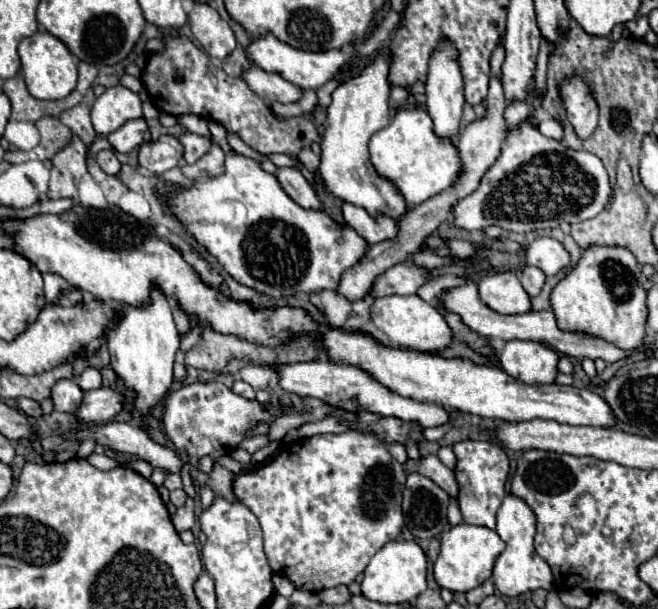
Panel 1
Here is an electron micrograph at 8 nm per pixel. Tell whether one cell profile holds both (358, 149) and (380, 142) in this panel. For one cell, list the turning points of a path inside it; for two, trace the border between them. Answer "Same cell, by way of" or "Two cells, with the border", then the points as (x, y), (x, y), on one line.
Two cells, with the border (393, 112), (391, 122), (370, 138), (369, 153), (370, 160), (378, 174), (393, 180), (394, 184), (397, 184), (398, 190), (402, 193)

